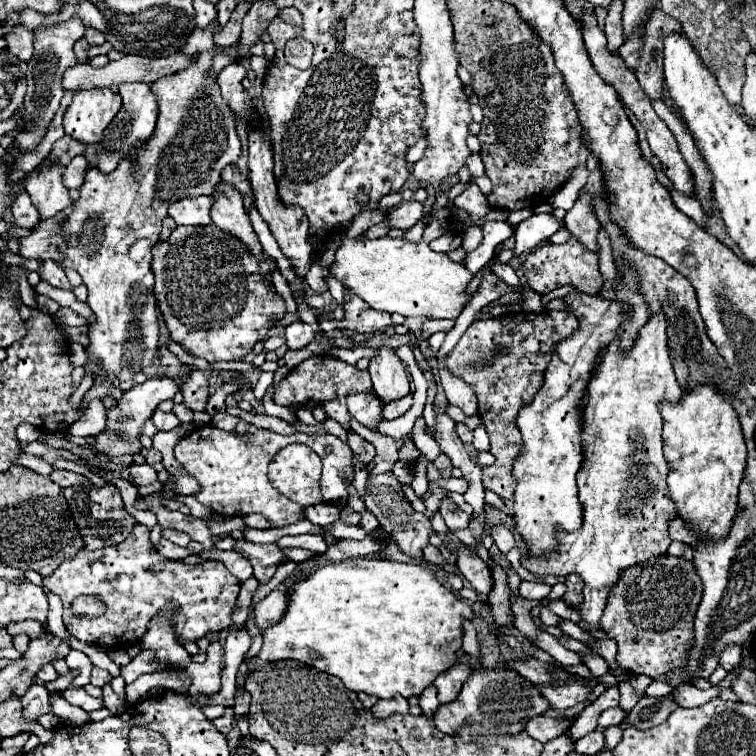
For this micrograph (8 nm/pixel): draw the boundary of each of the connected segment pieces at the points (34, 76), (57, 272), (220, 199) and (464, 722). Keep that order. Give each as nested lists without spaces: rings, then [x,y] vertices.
[[[71,18],[67,22],[57,22],[51,26],[41,26],[39,30],[35,30],[35,52],[31,56],[31,60],[27,62],[27,94],[25,94],[25,102],[23,102],[23,122],[27,122],[27,126],[23,126],[23,130],[19,130],[13,138],[13,144],[5,150],[5,156],[1,158],[3,162],[3,170],[5,174],[15,172],[15,160],[27,152],[33,152],[41,140],[45,138],[45,134],[49,132],[51,120],[59,108],[59,102],[63,98],[63,86],[59,86],[63,72],[77,64],[77,58],[73,54],[73,44],[85,36],[85,26],[83,22],[79,22],[79,18]]]
[[[43,260],[39,264],[39,276],[41,276],[41,280],[49,282],[51,286],[57,286],[57,288],[63,288],[63,290],[71,288],[63,268],[57,262],[53,262],[53,260]]]
[[[221,182],[213,196],[215,196],[215,204],[211,208],[211,218],[213,218],[215,226],[219,226],[223,232],[239,238],[239,242],[243,242],[243,246],[247,246],[247,250],[251,250],[253,258],[261,258],[263,248],[261,248],[257,234],[253,232],[251,220],[243,208],[241,194],[233,186],[227,186],[225,182]]]
[[[485,670],[473,672],[463,690],[459,692],[455,702],[439,704],[433,714],[435,726],[445,734],[461,734],[465,740],[471,740],[475,734],[513,734],[525,728],[525,722],[533,716],[539,716],[547,710],[547,700],[539,694],[539,690],[521,678],[513,670]]]

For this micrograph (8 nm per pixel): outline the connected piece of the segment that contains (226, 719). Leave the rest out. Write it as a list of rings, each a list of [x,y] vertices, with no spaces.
[[[227,708],[221,718],[213,720],[213,724],[217,726],[217,730],[219,730],[221,734],[229,734],[229,730],[233,728],[233,708]]]

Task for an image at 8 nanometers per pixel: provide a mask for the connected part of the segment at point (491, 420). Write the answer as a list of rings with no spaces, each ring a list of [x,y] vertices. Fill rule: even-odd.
[[[521,310],[519,314],[503,314],[485,322],[475,320],[443,360],[445,368],[457,378],[465,380],[477,396],[479,416],[491,440],[489,452],[495,456],[495,462],[491,466],[483,466],[483,484],[503,500],[509,500],[513,496],[511,466],[523,450],[515,418],[519,410],[527,406],[527,402],[531,402],[531,398],[539,392],[545,368],[551,362],[557,344],[569,338],[577,330],[577,324],[579,320],[571,312],[549,310],[541,314]],[[473,362],[483,362],[483,366],[475,368],[471,366]]]

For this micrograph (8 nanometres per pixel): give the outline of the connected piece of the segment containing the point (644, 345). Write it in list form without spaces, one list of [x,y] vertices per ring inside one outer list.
[[[659,310],[651,314],[647,324],[639,330],[633,346],[625,352],[615,338],[603,354],[603,362],[599,364],[599,372],[593,374],[587,386],[587,402],[583,412],[583,462],[577,474],[579,486],[579,502],[583,510],[583,526],[573,534],[559,534],[559,548],[551,556],[531,558],[523,556],[521,564],[537,577],[546,575],[564,576],[579,574],[583,580],[583,600],[573,606],[573,610],[581,616],[583,626],[591,630],[599,630],[599,618],[605,610],[607,596],[615,582],[621,578],[623,570],[641,564],[649,558],[661,556],[667,552],[671,544],[667,536],[667,524],[677,516],[675,504],[667,496],[665,476],[669,466],[663,458],[663,416],[661,404],[675,404],[683,396],[681,386],[675,380],[673,364],[669,358],[669,342],[667,342],[667,320],[665,312]]]

